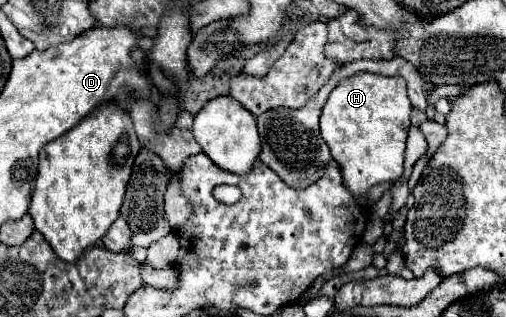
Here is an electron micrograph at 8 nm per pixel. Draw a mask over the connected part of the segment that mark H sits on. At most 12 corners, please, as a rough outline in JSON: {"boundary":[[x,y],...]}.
{"boundary":[[400,76],[342,79],[320,115],[344,185],[402,175],[410,111]]}

